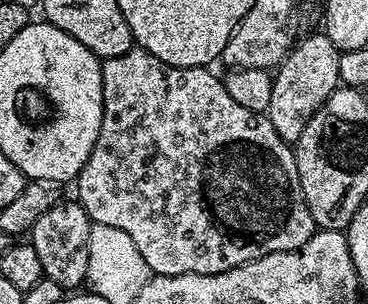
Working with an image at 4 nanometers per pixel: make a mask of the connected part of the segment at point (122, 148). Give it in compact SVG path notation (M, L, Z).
M133 46L131 51L118 57L103 60L102 93L104 94L104 112L98 139L94 141L94 149L86 161L86 165L74 180L74 186L80 196L78 202L84 208L92 223L114 225L114 229L122 229L138 245L138 253L142 253L149 272L152 275L213 275L228 271L243 263L260 259L263 255L279 251L297 251L318 228L314 217L310 217L310 209L306 205L306 197L302 193L302 185L298 181L298 165L295 150L284 139L278 137L274 125L270 125L267 114L246 109L246 105L238 105L230 93L226 93L221 76L211 75L208 67L175 67L158 61L149 51Z

